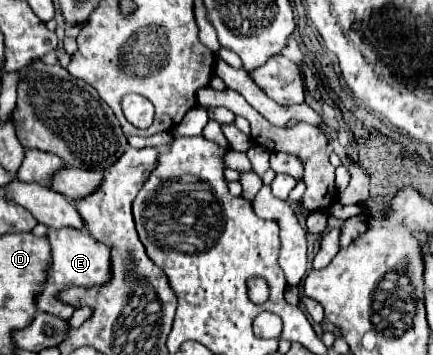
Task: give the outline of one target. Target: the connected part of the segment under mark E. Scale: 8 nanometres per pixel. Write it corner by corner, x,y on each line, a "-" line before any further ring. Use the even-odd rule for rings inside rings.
75,228
49,230
47,240
49,240
49,246
51,246
51,264
49,264
49,270
47,270
47,278
43,282
43,290
41,290
41,294
37,294
35,304
37,304
37,310
49,312
49,314
53,314
61,320
67,320
75,310
71,306
57,302
53,296
61,288
69,288
73,284
77,284
77,286
105,284
105,280
109,280
109,248
103,242
89,236
87,232
75,230

